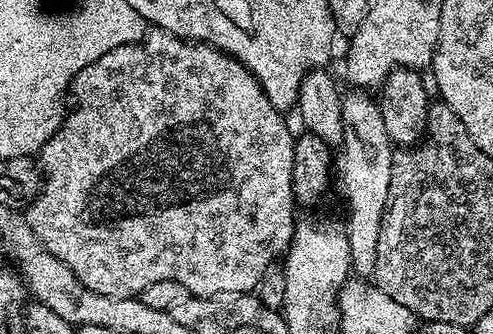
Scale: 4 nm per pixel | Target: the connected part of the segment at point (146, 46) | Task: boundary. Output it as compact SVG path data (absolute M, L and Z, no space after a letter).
M151 29L140 42L121 45L97 57L93 65L85 65L85 69L75 75L69 91L72 96L75 94L75 108L64 114L63 124L37 153L42 183L39 195L25 209L29 229L37 233L41 245L45 245L53 257L65 261L65 265L69 265L69 269L73 269L75 276L93 289L93 293L101 293L105 297L139 297L156 281L181 281L192 296L254 292L263 274L270 269L271 262L286 256L287 246L295 232L297 204L291 182L296 136L291 135L287 128L284 112L271 104L263 92L262 83L250 69L210 43L178 39L168 31Z

